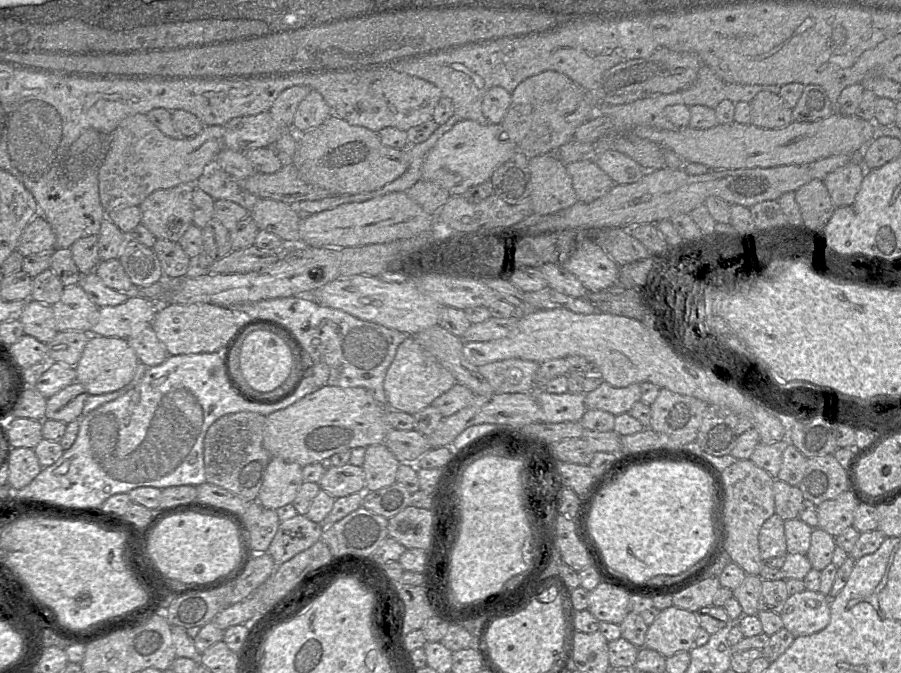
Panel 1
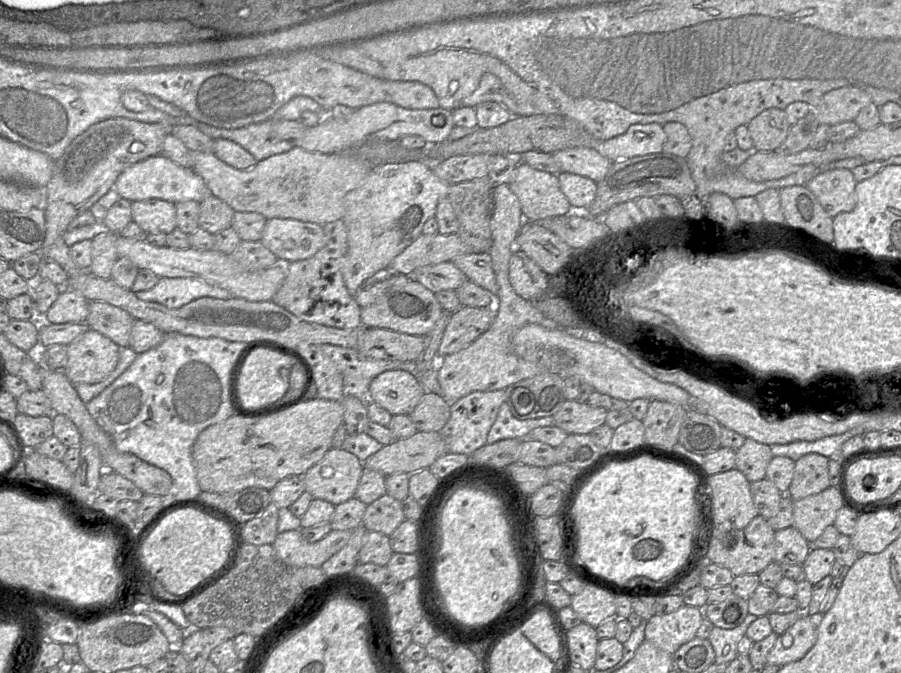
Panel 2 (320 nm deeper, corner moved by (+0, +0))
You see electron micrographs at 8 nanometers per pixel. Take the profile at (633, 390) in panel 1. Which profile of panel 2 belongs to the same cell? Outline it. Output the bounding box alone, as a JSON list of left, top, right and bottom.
[553,400,608,434]

